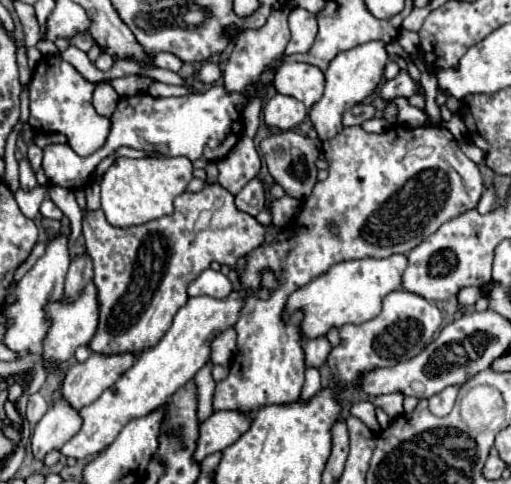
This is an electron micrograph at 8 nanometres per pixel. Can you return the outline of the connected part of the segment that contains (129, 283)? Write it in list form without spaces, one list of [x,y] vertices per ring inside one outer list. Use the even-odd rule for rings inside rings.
[[[219,184],[205,186],[201,192],[183,192],[175,198],[175,212],[151,220],[141,226],[115,228],[105,220],[101,210],[95,210],[83,218],[85,250],[93,262],[93,284],[97,288],[99,304],[99,326],[89,342],[89,350],[105,356],[113,354],[135,354],[153,348],[163,334],[169,330],[175,312],[187,302],[187,284],[197,278],[213,260],[235,266],[237,258],[255,250],[265,236],[267,228],[261,226],[253,216],[239,212],[233,204],[233,194],[229,194]]]

